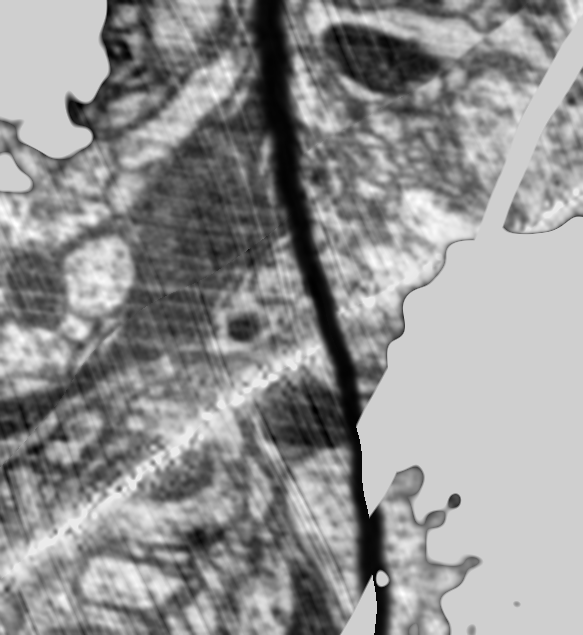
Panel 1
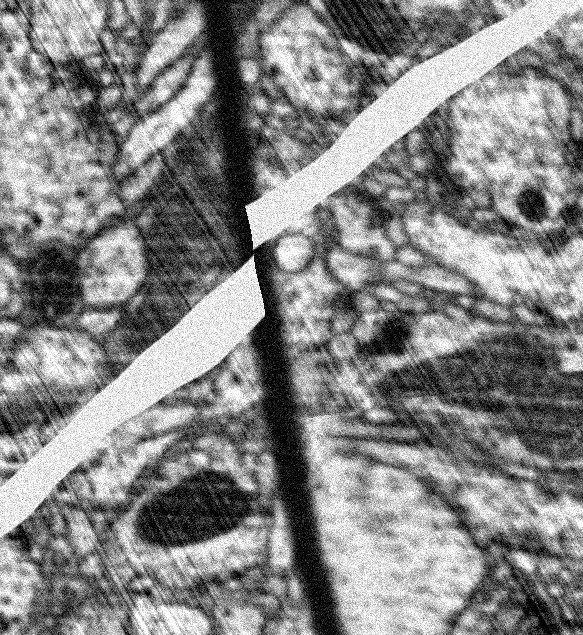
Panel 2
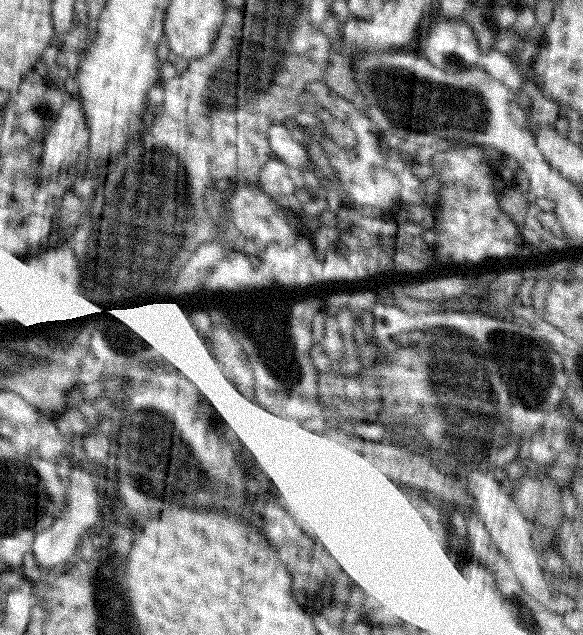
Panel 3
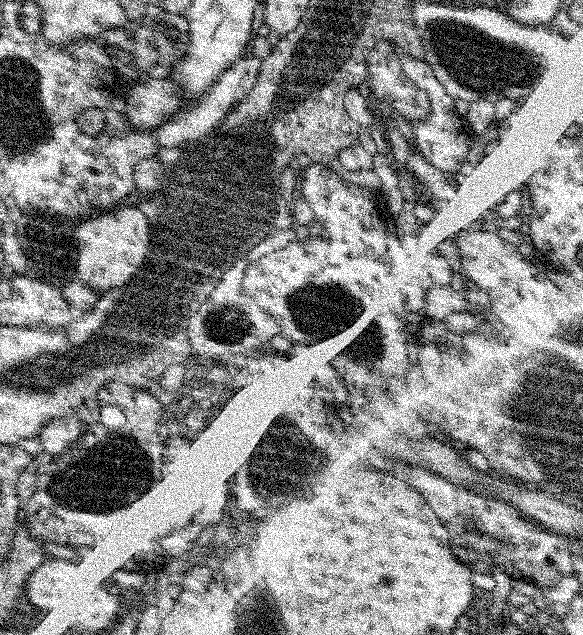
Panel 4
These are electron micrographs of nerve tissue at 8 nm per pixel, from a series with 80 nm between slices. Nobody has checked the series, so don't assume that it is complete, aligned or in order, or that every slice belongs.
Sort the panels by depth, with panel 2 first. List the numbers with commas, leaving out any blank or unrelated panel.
2, 1, 4, 3

